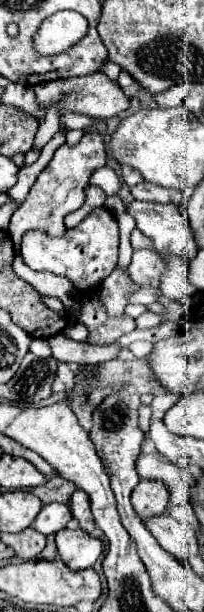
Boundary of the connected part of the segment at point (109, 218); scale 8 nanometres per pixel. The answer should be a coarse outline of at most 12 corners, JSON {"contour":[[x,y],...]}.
{"contour":[[96,208],[62,238],[30,230],[22,260],[94,292],[118,260],[118,222]]}

